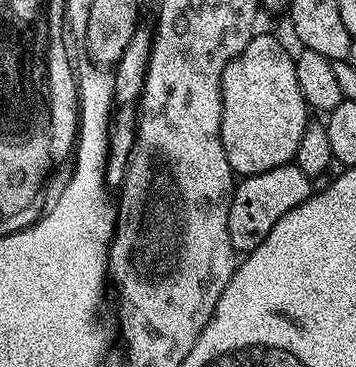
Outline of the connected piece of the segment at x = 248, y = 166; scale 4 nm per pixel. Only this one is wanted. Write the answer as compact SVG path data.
M257 34L246 45L246 49L238 57L226 65L222 73L222 125L220 140L222 149L226 149L226 161L230 161L233 172L237 176L247 177L266 173L275 167L281 167L294 160L303 133L310 124L310 108L302 97L302 89L298 85L296 61L292 60L276 40L275 34Z

